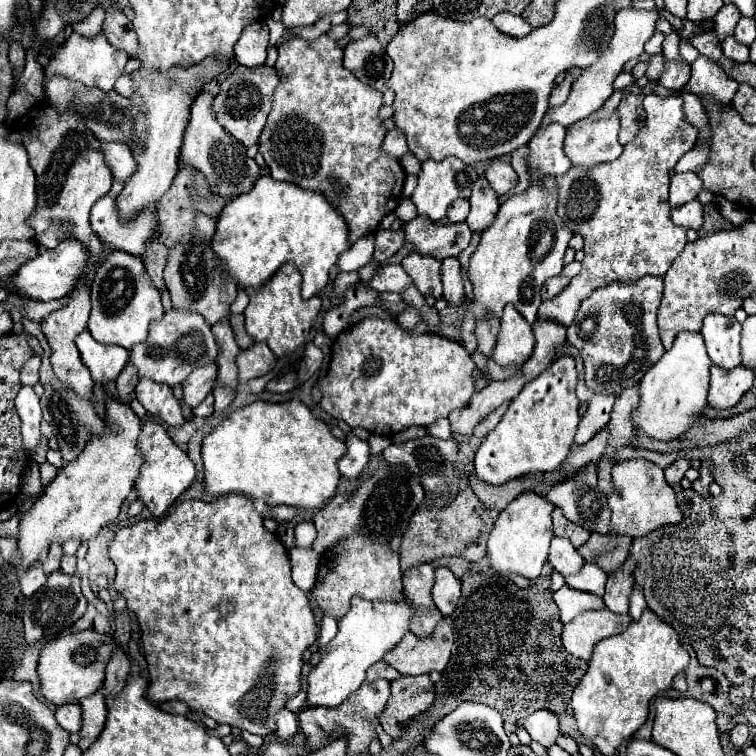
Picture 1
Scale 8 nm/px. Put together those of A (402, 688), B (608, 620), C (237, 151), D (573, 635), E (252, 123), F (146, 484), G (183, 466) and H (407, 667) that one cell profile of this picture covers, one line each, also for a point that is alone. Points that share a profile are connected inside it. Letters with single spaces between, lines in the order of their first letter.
A
B D
C
E
F G
H

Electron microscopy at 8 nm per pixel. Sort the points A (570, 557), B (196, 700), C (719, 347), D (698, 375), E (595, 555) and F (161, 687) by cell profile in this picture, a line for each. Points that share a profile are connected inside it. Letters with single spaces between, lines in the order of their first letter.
A
B F
C
D
E

